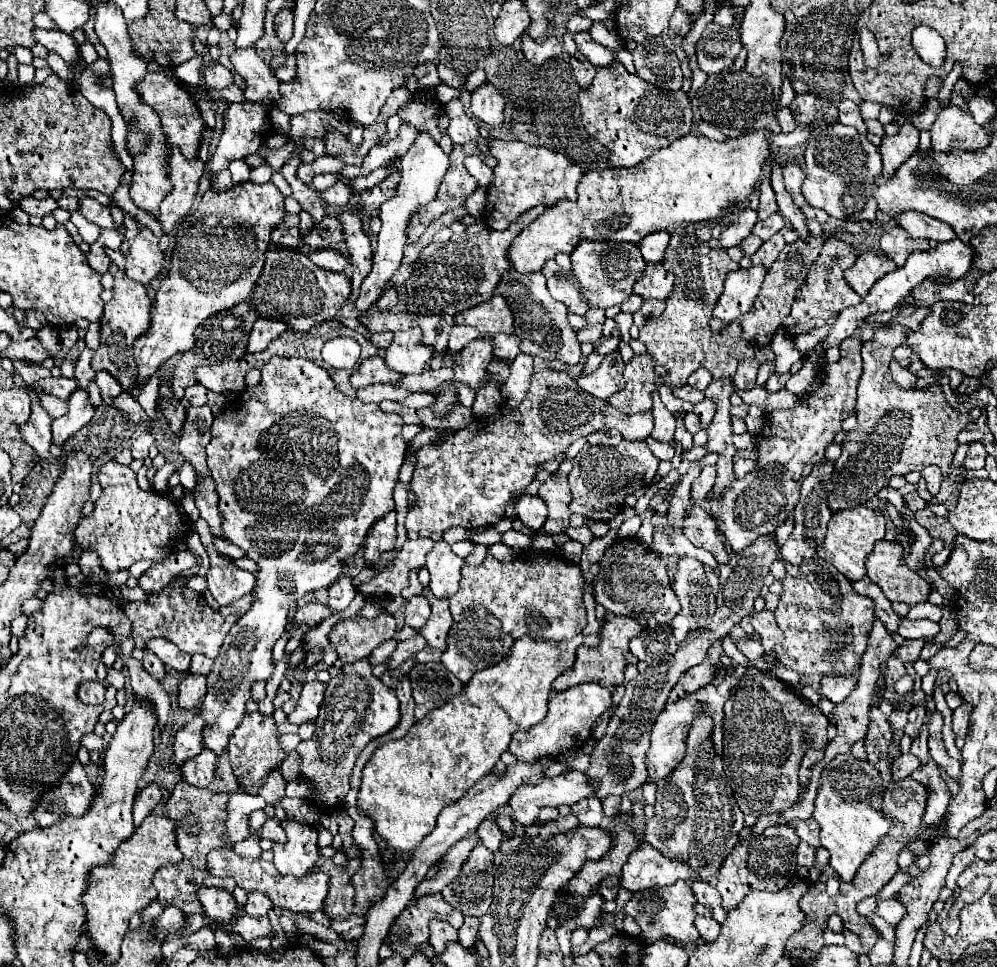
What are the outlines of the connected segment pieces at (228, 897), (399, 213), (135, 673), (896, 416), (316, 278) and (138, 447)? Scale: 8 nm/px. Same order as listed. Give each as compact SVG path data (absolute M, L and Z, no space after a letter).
M200 888L198 900L208 916L218 924L228 924L236 916L236 898L232 892L222 888Z
M418 134L416 142L410 146L410 150L400 158L402 180L400 180L400 186L396 190L396 196L380 206L382 228L380 228L380 234L376 236L378 238L378 248L376 248L374 258L372 258L372 272L364 278L360 296L354 302L354 306L356 306L356 310L358 310L360 316L364 316L364 314L370 312L370 308L380 298L384 286L390 282L390 278L398 270L400 260L402 260L402 248L406 244L406 224L408 224L408 218L422 204L428 204L428 202L432 202L432 198L436 198L440 180L444 178L444 174L448 170L448 164L450 164L448 154L430 136L426 136L426 134Z
M126 656L126 658L122 658L122 662L126 662L128 672L130 672L130 684L134 694L138 698L146 698L154 704L154 712L158 716L158 730L162 730L164 724L168 722L168 712L170 712L170 698L168 698L166 690L160 686L158 680L154 680L150 674L146 674L140 661Z
M876 324L872 340L864 342L862 346L864 374L858 382L858 426L846 434L842 442L842 456L834 462L836 472L828 482L828 502L832 512L866 504L874 494L878 494L880 488L888 484L892 476L906 476L908 472L922 470L930 464L942 470L944 484L939 493L932 496L926 481L921 478L917 483L919 496L926 502L943 504L948 510L953 510L956 506L958 492L965 481L965 470L950 466L958 448L956 436L966 424L977 420L981 411L975 407L975 416L971 416L970 411L962 414L954 410L948 404L939 382L928 388L914 390L902 390L894 384L889 363L894 359L894 348L906 342L910 334L912 330L902 324Z
M270 246L266 250L264 270L252 290L248 302L254 306L258 318L280 320L290 330L304 332L320 322L332 320L350 296L350 278L344 272L322 270L310 262L310 256L298 248Z
M150 432L138 436L132 444L132 456L138 460L146 460L148 458L148 448L154 444L154 436Z

